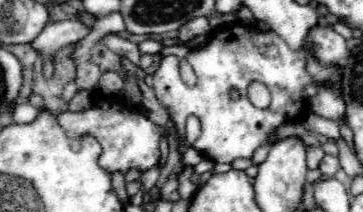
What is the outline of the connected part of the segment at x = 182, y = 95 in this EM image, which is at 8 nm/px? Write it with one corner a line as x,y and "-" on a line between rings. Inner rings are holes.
235,22
227,28
213,30
209,42
187,54
189,64
197,76
193,86
187,86
179,74
179,58
165,56
159,62
159,70
153,74
153,92
161,106
169,112
169,118
179,136
179,152
183,154
189,146
205,152
215,162
233,162
235,158
251,158
253,152
267,142
267,138
285,122
305,116
307,102
303,98
303,88
313,84
313,78
307,74
305,64
309,58
315,58
321,66
341,66
347,56
347,42
331,26
317,24
307,34
309,48
291,50
281,36
275,32
261,32
249,28
241,22
-
259,80
271,90
271,104
267,108
255,108
247,98
247,86
-
231,88
239,90
239,98
231,98
-
189,114
195,114
201,120
201,136
189,144
185,140
185,120

